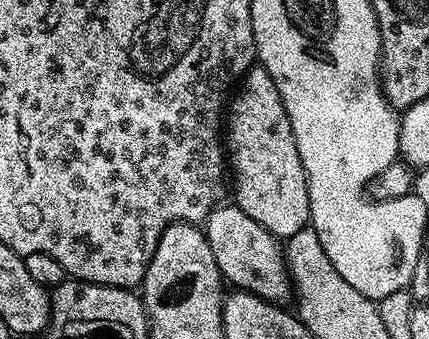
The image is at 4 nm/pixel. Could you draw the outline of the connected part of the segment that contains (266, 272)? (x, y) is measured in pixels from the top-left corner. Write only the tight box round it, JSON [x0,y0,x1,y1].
[205,202,293,302]

